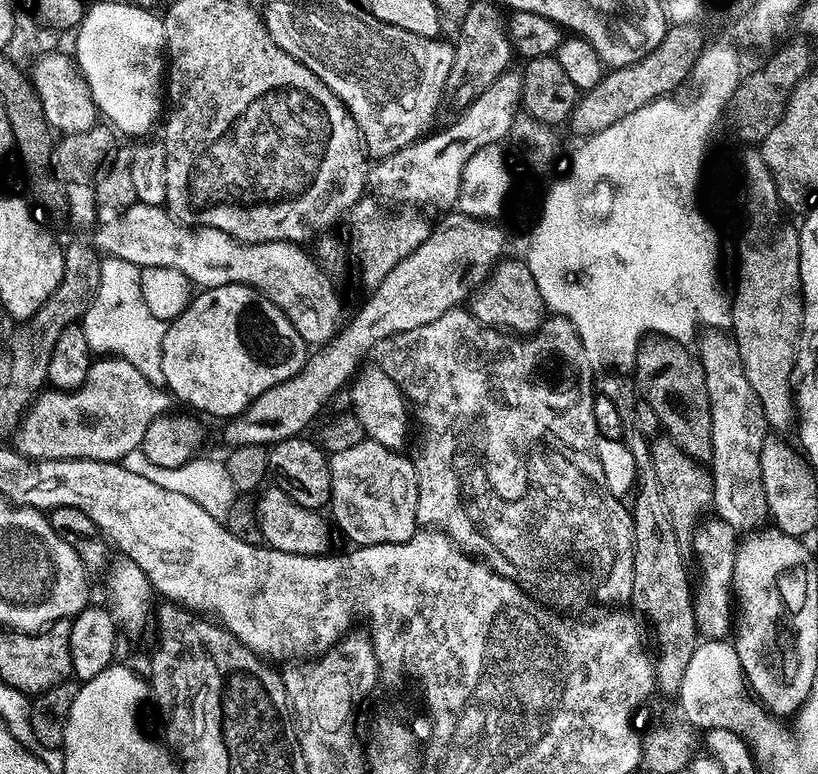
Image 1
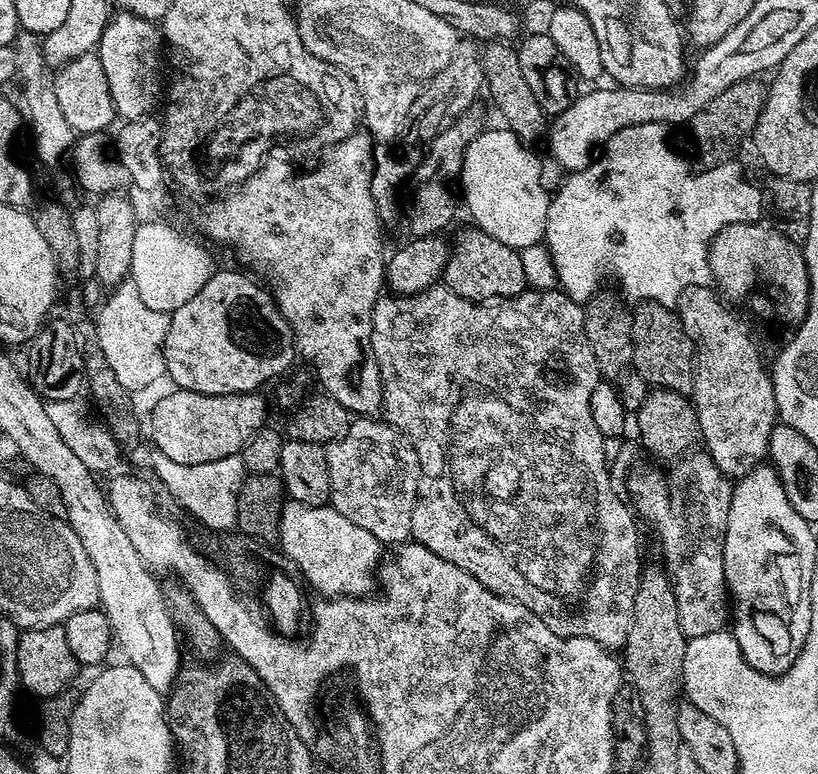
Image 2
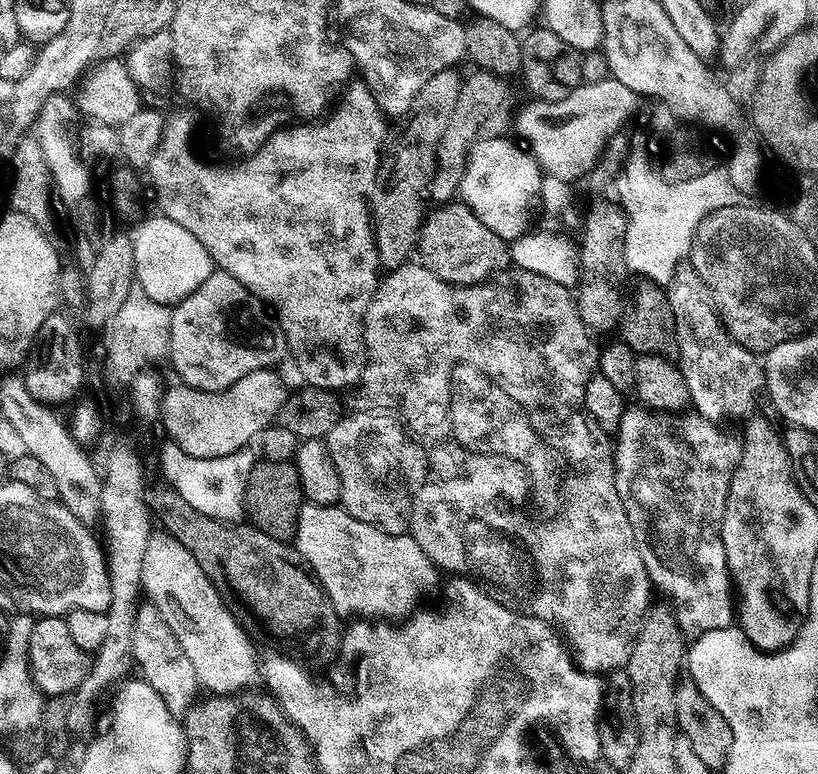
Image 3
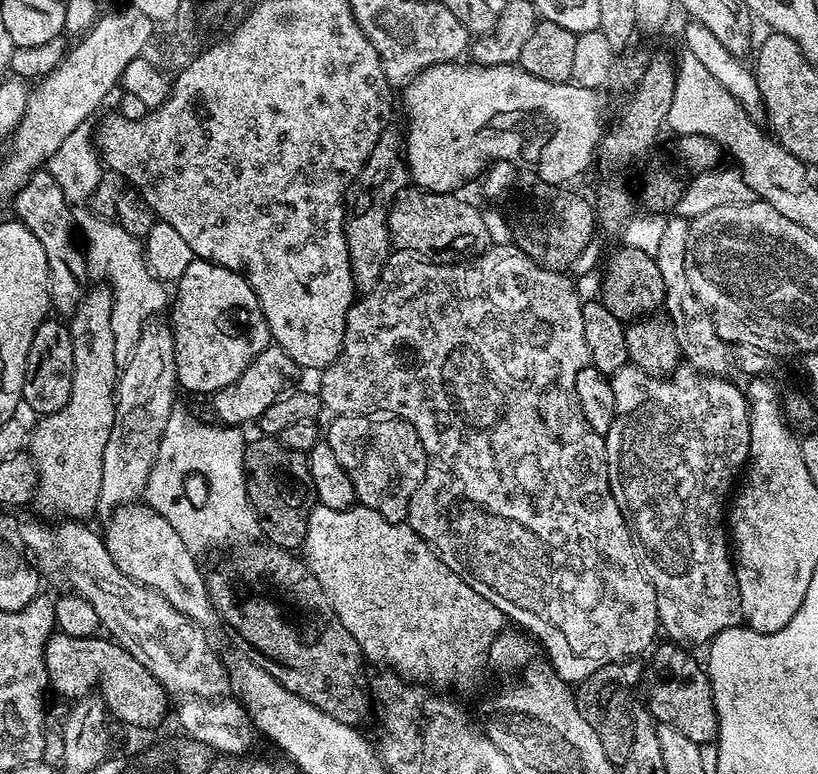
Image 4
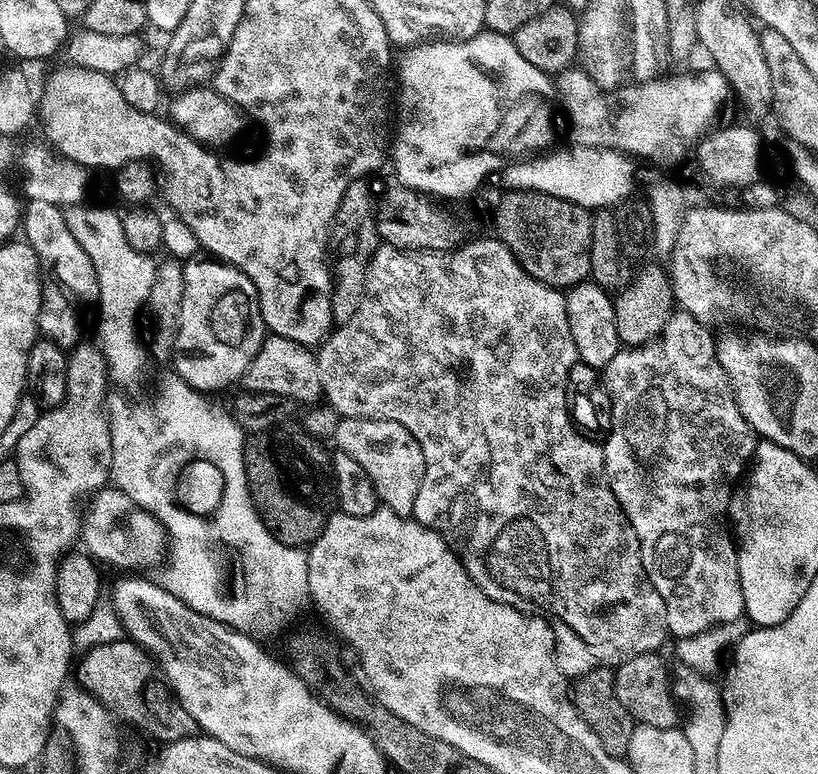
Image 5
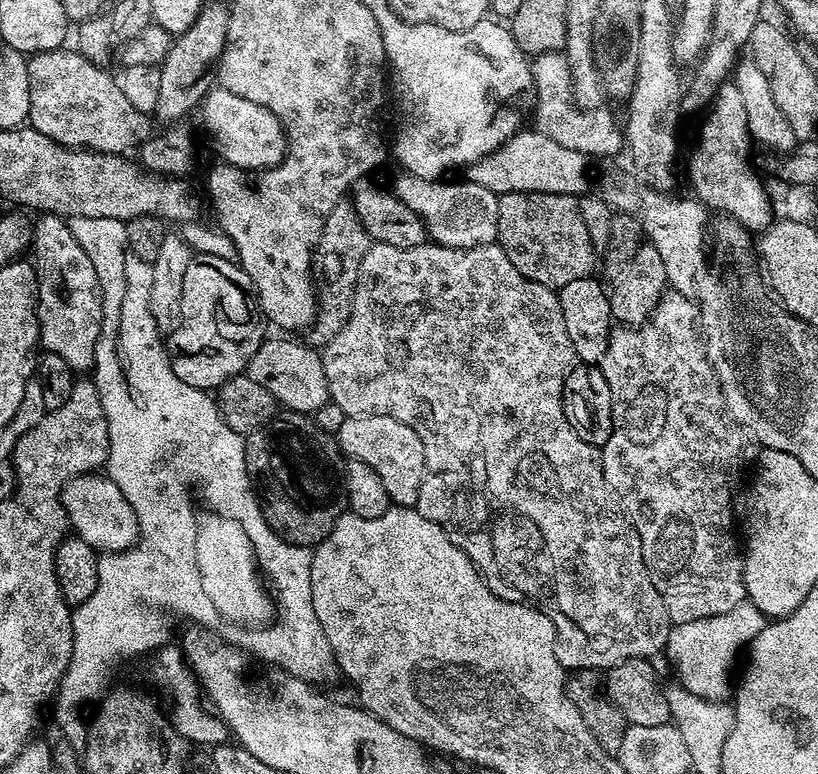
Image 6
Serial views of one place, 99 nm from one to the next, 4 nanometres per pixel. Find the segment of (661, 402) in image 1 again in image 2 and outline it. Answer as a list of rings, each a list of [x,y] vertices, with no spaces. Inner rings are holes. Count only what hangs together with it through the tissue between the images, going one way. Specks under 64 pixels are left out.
[[[646,300],[634,312],[633,361],[634,370],[642,374],[649,386],[669,388],[675,392],[691,393],[696,373],[696,351],[686,334],[684,323],[669,305]]]

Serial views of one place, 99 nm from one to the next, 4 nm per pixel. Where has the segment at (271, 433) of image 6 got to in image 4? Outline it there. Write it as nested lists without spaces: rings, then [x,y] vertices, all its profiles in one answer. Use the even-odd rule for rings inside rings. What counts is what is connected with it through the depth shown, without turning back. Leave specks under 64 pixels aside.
[[[261,435],[259,439],[249,439],[244,450],[244,485],[256,515],[259,535],[279,548],[303,549],[310,514],[317,503],[307,455],[288,449],[271,436]]]

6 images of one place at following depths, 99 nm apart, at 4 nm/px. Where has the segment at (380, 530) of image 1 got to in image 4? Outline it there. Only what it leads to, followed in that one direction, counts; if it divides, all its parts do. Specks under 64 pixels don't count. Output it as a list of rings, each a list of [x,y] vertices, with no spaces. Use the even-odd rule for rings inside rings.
[[[338,416],[331,422],[326,443],[342,462],[342,470],[350,474],[357,501],[390,522],[407,521],[410,502],[428,469],[428,455],[414,426],[405,420],[374,416]]]

